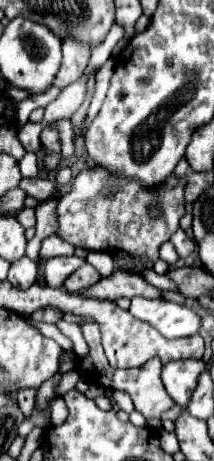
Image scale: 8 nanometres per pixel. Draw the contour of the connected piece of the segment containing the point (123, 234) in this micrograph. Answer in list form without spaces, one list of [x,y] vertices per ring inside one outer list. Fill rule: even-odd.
[[[106,168],[84,170],[74,178],[72,190],[68,194],[60,196],[60,200],[58,200],[58,208],[56,208],[58,232],[56,234],[62,240],[66,240],[68,244],[76,246],[76,248],[104,250],[104,252],[126,250],[126,252],[132,252],[132,254],[148,256],[152,262],[156,262],[160,258],[160,254],[158,254],[160,246],[164,242],[168,242],[170,236],[178,230],[178,220],[184,214],[184,186],[186,186],[186,178],[176,178],[172,174],[160,190],[148,190],[146,192],[144,188],[140,188],[138,182],[130,182],[130,180],[122,180],[118,176],[110,176]],[[150,204],[158,204],[162,208],[160,218],[150,218],[148,216],[148,206]]]

